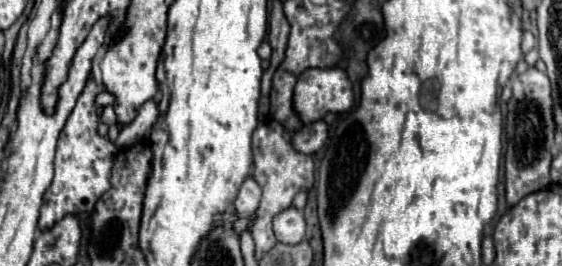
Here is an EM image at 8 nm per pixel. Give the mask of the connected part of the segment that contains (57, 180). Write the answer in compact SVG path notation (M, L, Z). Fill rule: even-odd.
M92 78L88 80L82 96L78 98L74 112L70 114L60 138L58 138L58 150L56 150L56 160L54 160L54 180L52 186L46 190L44 204L40 210L40 222L38 228L46 230L66 214L74 212L90 212L96 204L96 200L110 188L110 170L112 170L112 156L116 152L114 144L108 138L98 136L96 126L98 126L98 114L96 114L96 104L94 98L98 94L96 84Z

